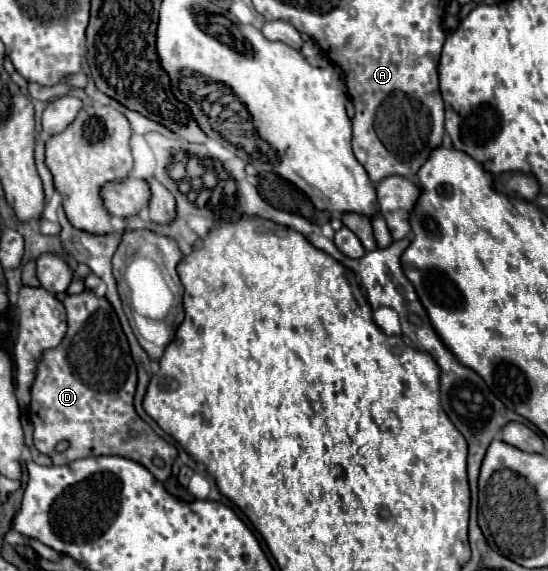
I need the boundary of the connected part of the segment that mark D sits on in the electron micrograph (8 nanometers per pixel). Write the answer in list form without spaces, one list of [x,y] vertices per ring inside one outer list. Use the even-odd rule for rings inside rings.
[[[83,291],[79,295],[67,295],[63,299],[67,311],[67,335],[59,347],[45,351],[43,359],[37,367],[37,377],[31,387],[31,403],[29,403],[29,419],[33,423],[33,441],[35,447],[51,457],[53,465],[67,465],[71,461],[93,457],[93,455],[119,455],[131,461],[137,461],[157,477],[157,481],[165,481],[171,475],[171,465],[177,457],[177,449],[167,443],[163,437],[155,435],[155,431],[135,413],[133,395],[137,387],[137,371],[133,357],[129,353],[127,337],[119,325],[119,319],[111,307],[111,303],[103,297],[95,297],[93,291]],[[59,441],[69,441],[69,449],[57,453],[55,447]]]

